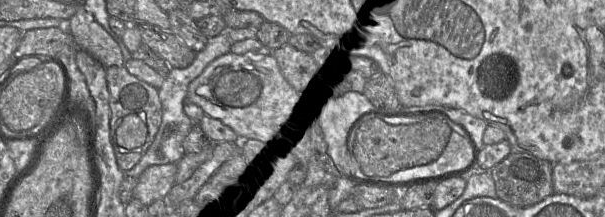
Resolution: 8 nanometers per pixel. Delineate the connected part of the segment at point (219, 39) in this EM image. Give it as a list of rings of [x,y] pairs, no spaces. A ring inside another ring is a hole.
[[[222,32],[217,36],[208,38],[206,46],[201,51],[196,52],[194,61],[188,67],[170,69],[161,87],[158,89],[158,95],[162,105],[162,121],[158,132],[139,162],[133,168],[124,171],[124,176],[138,178],[149,166],[169,163],[176,164],[185,155],[183,140],[195,123],[184,111],[184,101],[187,98],[189,84],[202,73],[209,63],[230,52],[232,44],[233,42],[229,36],[225,32]]]

